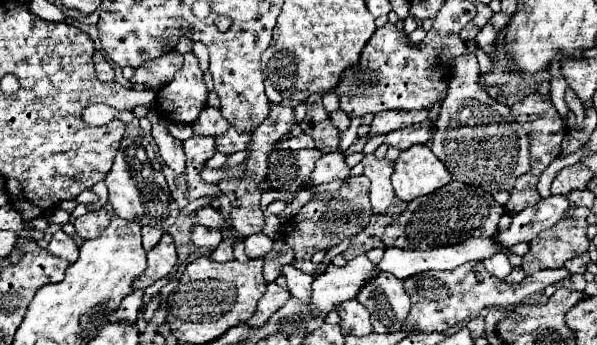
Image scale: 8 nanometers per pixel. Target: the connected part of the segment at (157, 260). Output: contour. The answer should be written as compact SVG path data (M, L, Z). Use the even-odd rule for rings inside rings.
M164 233L159 244L147 252L147 268L145 272L133 282L133 288L147 288L149 284L157 282L159 278L169 276L169 272L175 268L178 254L172 237Z

